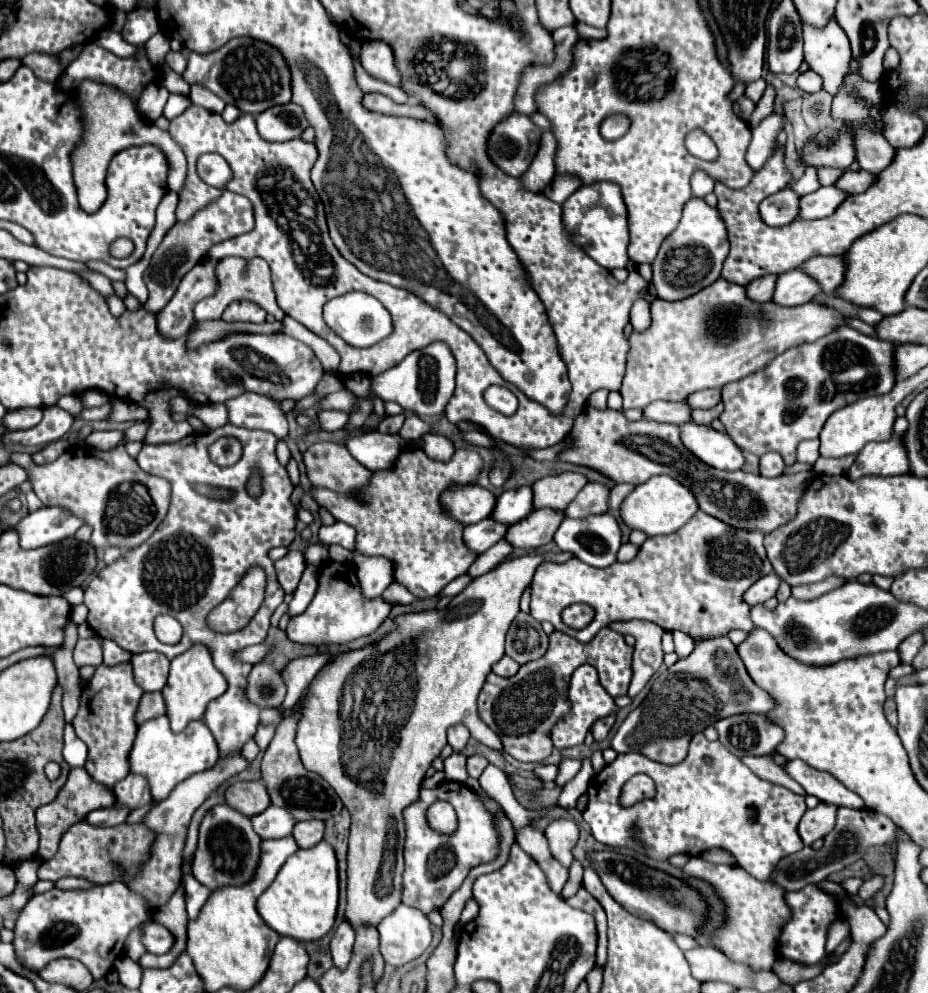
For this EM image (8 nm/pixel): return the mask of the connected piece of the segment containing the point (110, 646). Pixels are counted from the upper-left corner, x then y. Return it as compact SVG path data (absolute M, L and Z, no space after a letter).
M102 641L104 643L104 665L112 667L112 665L120 665L124 661L130 661L130 653L124 651L122 647L118 647L116 643L112 641Z

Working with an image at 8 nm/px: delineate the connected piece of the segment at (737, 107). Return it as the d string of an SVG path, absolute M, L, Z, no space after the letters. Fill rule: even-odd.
M745 95L734 103L733 111L744 120L748 120L756 104L748 99Z

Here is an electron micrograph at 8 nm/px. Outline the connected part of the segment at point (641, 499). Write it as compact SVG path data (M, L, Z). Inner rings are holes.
M652 477L646 483L638 485L622 503L622 519L628 527L640 529L648 535L668 535L672 531L678 531L682 525L692 519L692 515L698 511L698 503L688 487L678 483L672 477Z

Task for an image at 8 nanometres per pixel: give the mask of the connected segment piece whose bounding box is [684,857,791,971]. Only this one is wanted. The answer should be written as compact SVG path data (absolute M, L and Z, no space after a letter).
M690 857L684 871L710 881L728 907L728 923L714 935L716 947L728 959L748 963L755 971L771 970L776 959L776 939L780 937L782 926L791 918L791 911L784 903L786 889L772 881L762 883L754 879L740 865L708 863L700 857Z

